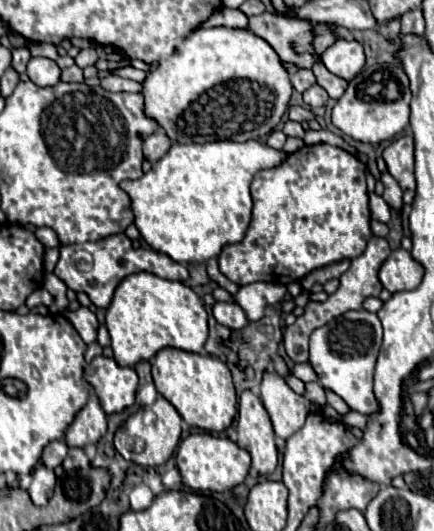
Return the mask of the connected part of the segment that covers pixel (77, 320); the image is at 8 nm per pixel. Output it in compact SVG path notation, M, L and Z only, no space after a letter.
M80 306L80 308L74 310L74 312L72 312L72 310L62 310L60 314L70 320L70 324L76 328L76 332L80 334L80 338L82 338L86 344L90 344L90 342L96 340L98 320L96 320L96 316L94 316L88 308Z

